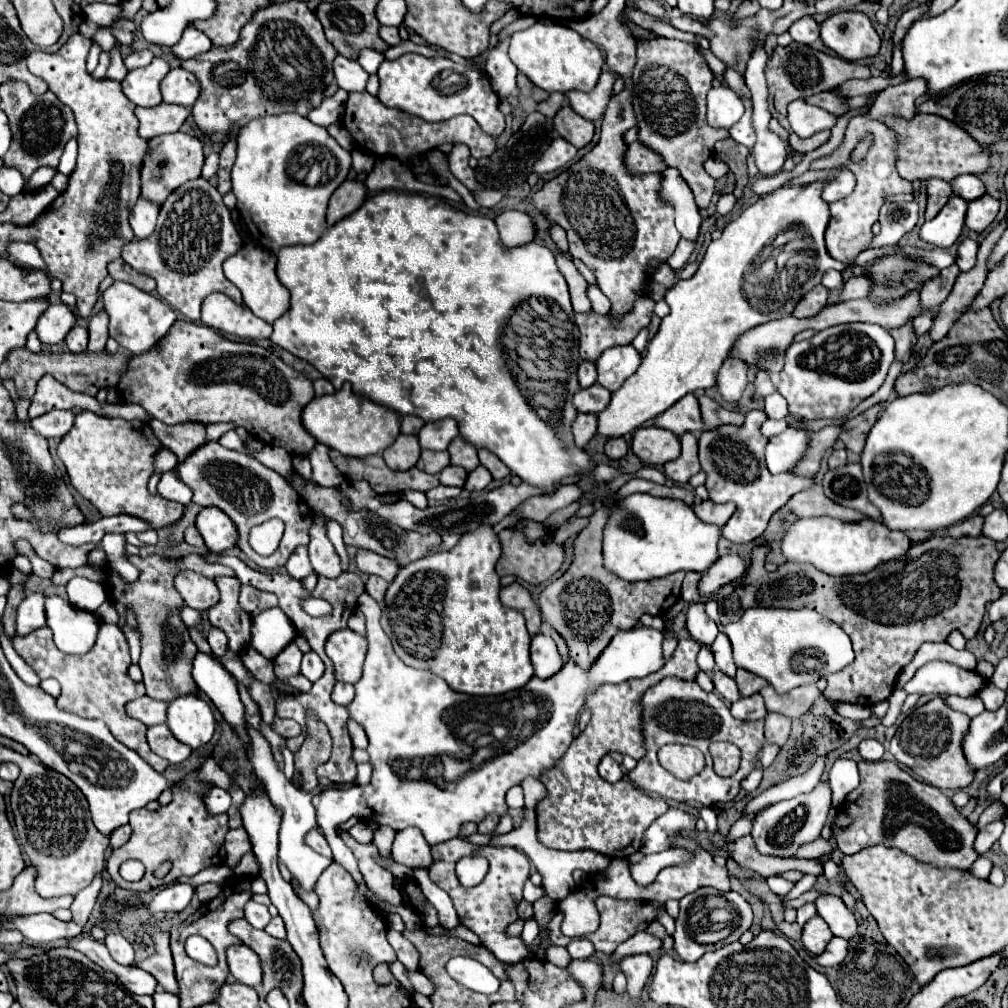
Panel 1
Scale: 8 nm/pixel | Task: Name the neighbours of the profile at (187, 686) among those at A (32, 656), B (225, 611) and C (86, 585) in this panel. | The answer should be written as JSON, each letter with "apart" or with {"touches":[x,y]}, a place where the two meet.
{"A":{"touches":[144,687]},"B":{"touches":[224,575]},"C":{"touches":[105,591]}}

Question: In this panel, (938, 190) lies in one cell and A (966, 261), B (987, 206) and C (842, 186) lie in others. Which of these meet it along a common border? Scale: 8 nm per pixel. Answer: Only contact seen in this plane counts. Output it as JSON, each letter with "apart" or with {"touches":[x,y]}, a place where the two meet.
{"A":"apart","B":"apart","C":"apart"}

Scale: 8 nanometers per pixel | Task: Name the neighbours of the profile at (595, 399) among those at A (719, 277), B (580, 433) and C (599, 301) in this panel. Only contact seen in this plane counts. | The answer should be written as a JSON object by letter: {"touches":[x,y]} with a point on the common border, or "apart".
{"A":{"touches":[605,407]},"B":{"touches":[587,413]},"C":"apart"}

